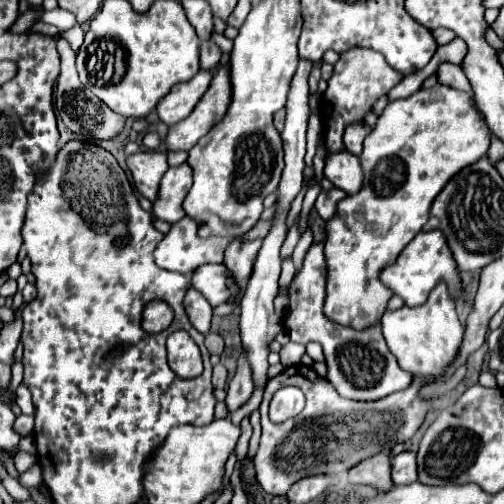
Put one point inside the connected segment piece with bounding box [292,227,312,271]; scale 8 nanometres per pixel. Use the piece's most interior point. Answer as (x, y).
(305, 241)

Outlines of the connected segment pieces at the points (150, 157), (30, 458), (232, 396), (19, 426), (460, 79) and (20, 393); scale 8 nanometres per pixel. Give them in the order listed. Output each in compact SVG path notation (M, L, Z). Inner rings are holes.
M138 151L126 157L128 169L132 173L132 181L140 195L154 201L158 193L158 185L162 179L162 165L166 163L166 153L162 151Z
M18 451L14 457L17 471L22 474L37 462L36 456Z
M240 355L236 375L232 377L232 381L228 383L228 389L226 389L226 407L228 407L228 413L234 413L236 409L240 409L250 399L252 391L254 391L252 371L250 371L250 365L248 365L246 357Z
M20 415L14 422L14 429L16 429L22 437L31 435L34 429L34 417Z
M452 63L440 65L440 69L438 69L438 83L448 85L448 87L458 89L458 91L464 91L464 93L468 93L474 99L472 85L468 85L468 79L464 77L464 71L458 65L452 65Z
M20 383L20 387L16 389L16 403L22 409L24 415L34 415L34 405L32 405L32 397L28 393L28 387L24 383Z

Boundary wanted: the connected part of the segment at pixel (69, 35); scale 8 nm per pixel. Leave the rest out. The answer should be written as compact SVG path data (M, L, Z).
M76 23L72 29L68 29L68 31L60 33L60 37L64 37L66 41L70 41L72 49L74 49L74 51L78 51L78 49L80 49L80 45L82 45L82 41L84 41L84 31L82 31L82 25L80 25L80 23Z

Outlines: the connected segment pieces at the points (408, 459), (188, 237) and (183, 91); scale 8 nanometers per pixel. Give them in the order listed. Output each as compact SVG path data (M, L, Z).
M402 451L392 457L392 481L396 485L410 485L418 479L416 475L416 453Z
M190 217L180 219L170 227L154 251L154 261L166 271L190 275L204 263L222 263L228 247L226 237L198 237L198 223Z
M198 71L188 83L174 85L172 91L158 105L160 119L166 125L174 125L186 119L196 107L196 103L202 99L204 91L208 91L212 77L214 77L212 71Z

